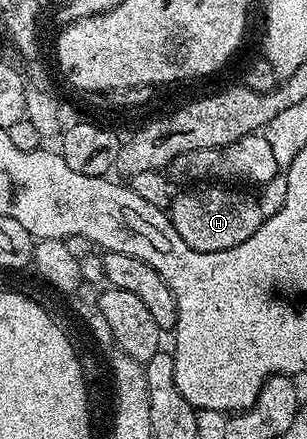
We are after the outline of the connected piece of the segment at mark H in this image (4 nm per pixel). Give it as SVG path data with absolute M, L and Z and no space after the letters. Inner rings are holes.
M198 187L187 188L190 189L187 193L179 192L168 210L170 222L176 227L180 239L184 239L184 243L188 243L190 249L195 249L201 253L219 253L228 247L236 247L240 243L252 239L252 235L256 235L256 231L262 225L264 218L262 209L253 196L250 198L246 193L237 193L234 190L237 188L234 187L218 187L222 189L194 188Z

